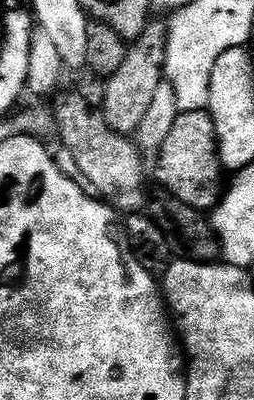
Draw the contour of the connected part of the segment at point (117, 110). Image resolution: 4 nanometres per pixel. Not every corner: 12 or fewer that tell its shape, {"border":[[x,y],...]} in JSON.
{"border":[[150,20],[105,79],[108,128],[137,135],[164,80],[167,23]]}

